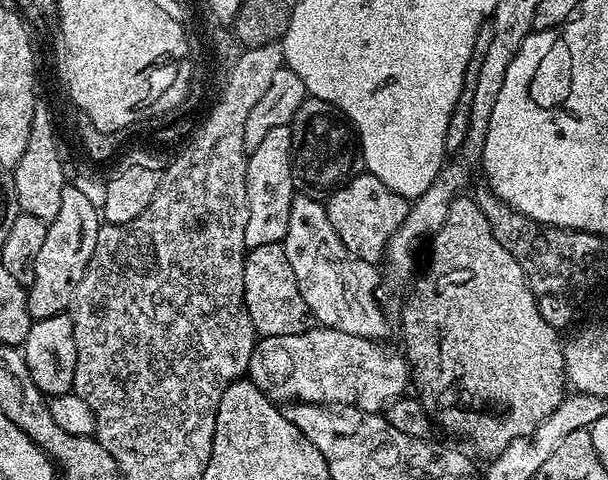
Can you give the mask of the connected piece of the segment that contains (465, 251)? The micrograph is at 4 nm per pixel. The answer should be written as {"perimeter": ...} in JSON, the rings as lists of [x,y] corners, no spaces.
{"perimeter":[[[461,195],[452,200],[446,215],[446,223],[442,223],[440,230],[432,234],[430,244],[432,244],[432,250],[428,253],[428,266],[425,267],[421,277],[419,274],[415,278],[411,286],[413,289],[409,291],[408,298],[404,301],[404,314],[400,317],[400,325],[404,328],[404,341],[408,344],[406,360],[411,380],[414,382],[414,393],[420,406],[427,411],[439,428],[441,425],[446,432],[453,433],[456,437],[469,437],[473,447],[478,452],[485,453],[485,458],[491,459],[507,447],[515,437],[530,436],[564,402],[566,374],[562,337],[558,330],[550,327],[550,323],[546,323],[546,319],[542,319],[538,311],[538,303],[528,286],[526,275],[522,267],[518,267],[518,259],[514,259],[514,255],[510,255],[510,251],[506,251],[506,247],[502,247],[502,243],[494,239],[494,231],[490,231],[490,223],[486,223],[486,215],[482,215],[482,211],[476,206],[471,196]]]}

